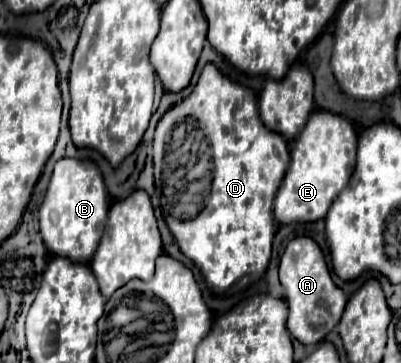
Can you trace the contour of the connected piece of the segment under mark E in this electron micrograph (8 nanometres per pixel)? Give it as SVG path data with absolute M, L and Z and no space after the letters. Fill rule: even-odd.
M329 111L311 113L311 121L299 133L299 141L291 143L291 165L273 203L277 223L289 225L323 219L355 169L355 153L357 135L345 117Z

